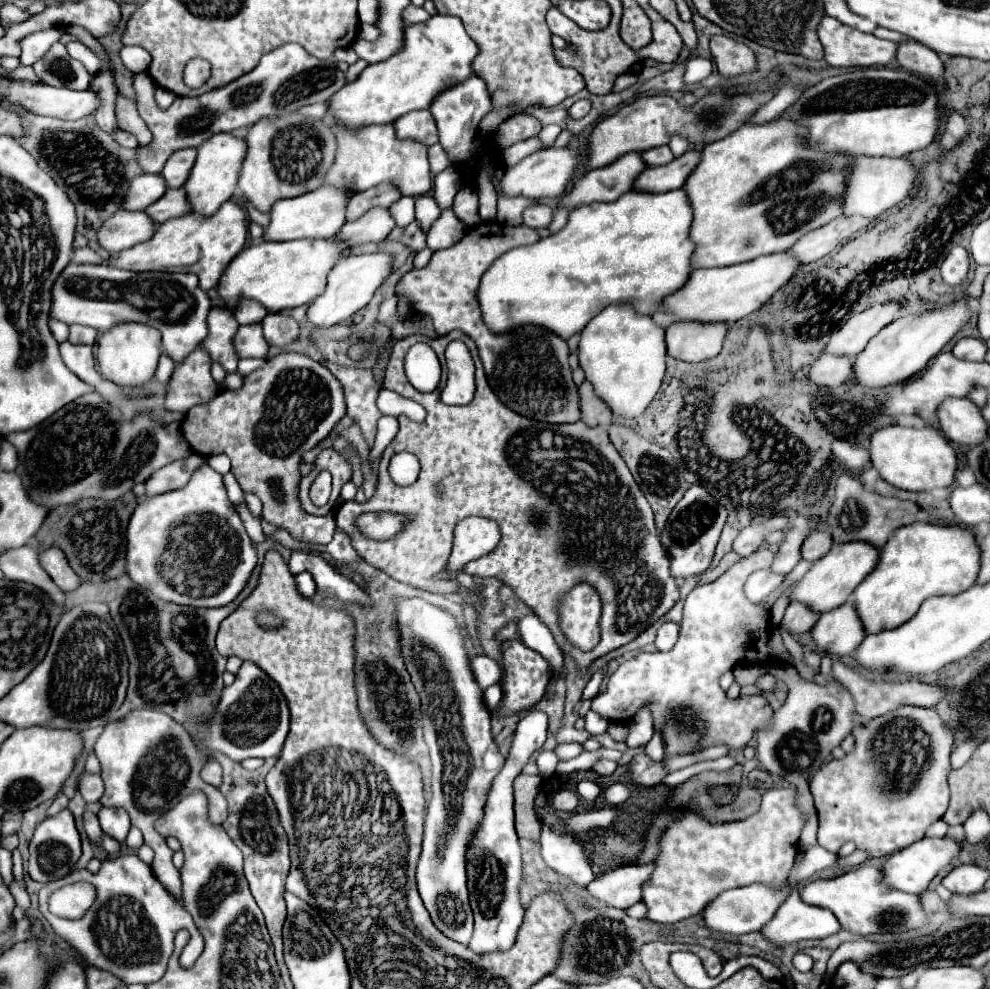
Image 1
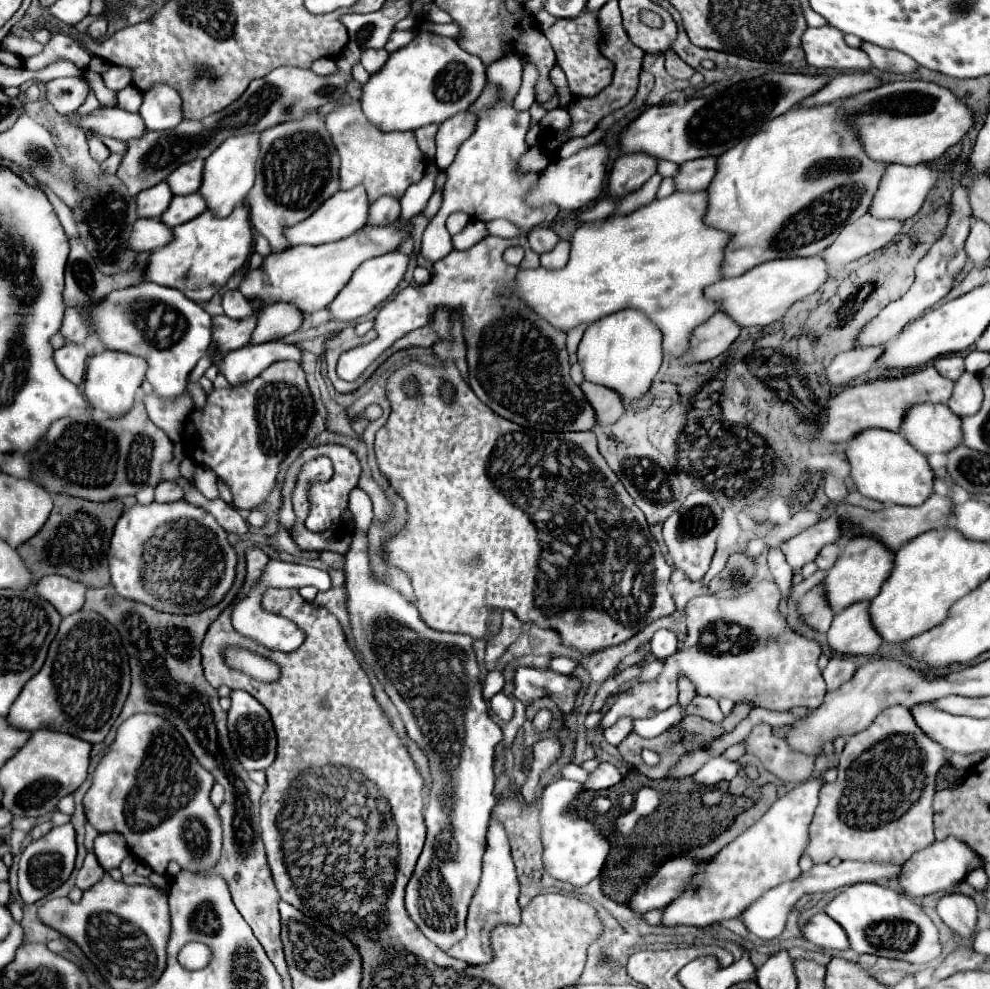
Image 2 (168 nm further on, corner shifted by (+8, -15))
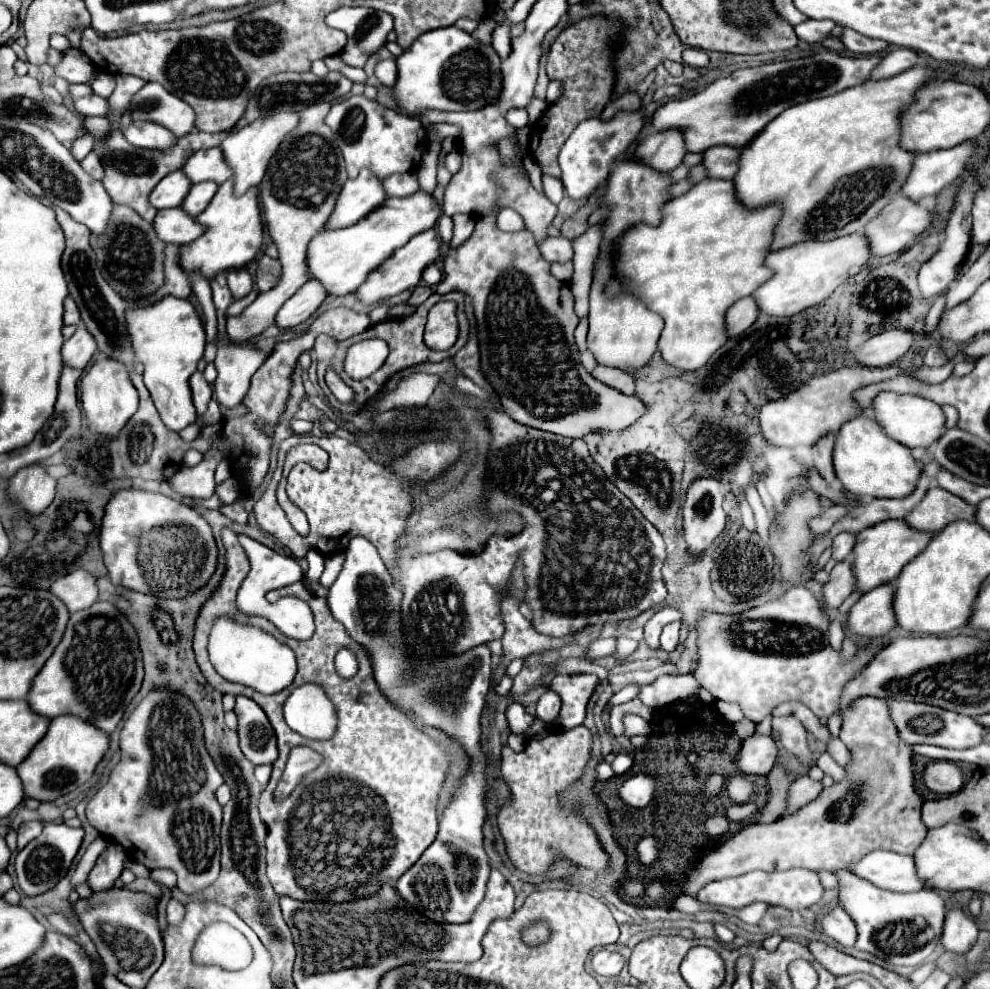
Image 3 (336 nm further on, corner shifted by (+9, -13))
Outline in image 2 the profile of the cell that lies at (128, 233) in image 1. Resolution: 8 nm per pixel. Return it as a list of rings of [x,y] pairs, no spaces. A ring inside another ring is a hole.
[[[137,219],[137,223],[133,223],[133,231],[129,233],[127,247],[135,253],[155,251],[169,243],[169,239],[171,229],[163,225],[159,219]]]

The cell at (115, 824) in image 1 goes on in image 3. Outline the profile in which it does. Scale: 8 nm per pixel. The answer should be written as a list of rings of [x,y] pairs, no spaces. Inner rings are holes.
[[[108,845],[108,849],[104,851],[104,855],[96,861],[94,869],[88,875],[88,885],[90,889],[96,891],[108,891],[114,887],[114,881],[120,877],[122,869],[124,869],[124,861],[126,861],[126,853],[120,845]]]

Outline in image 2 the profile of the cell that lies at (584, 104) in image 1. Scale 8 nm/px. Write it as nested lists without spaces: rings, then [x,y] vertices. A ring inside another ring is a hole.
[[[551,109],[547,111],[547,115],[541,119],[539,123],[543,129],[549,131],[557,131],[557,133],[565,133],[571,127],[571,117],[565,109]]]

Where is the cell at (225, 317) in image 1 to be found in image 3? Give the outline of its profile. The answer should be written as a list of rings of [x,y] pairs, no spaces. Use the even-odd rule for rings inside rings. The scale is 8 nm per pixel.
[[[316,103],[300,111],[300,125],[280,145],[260,183],[260,203],[264,207],[270,237],[280,253],[282,279],[268,293],[260,293],[258,299],[248,309],[244,309],[242,315],[228,317],[226,331],[232,341],[248,341],[260,335],[268,325],[274,323],[280,305],[284,305],[284,301],[310,279],[310,271],[306,265],[308,243],[312,241],[312,237],[316,237],[316,233],[320,233],[320,229],[324,229],[328,217],[332,215],[336,199],[348,179],[342,153],[334,143],[334,133],[324,123],[330,107],[330,103]]]

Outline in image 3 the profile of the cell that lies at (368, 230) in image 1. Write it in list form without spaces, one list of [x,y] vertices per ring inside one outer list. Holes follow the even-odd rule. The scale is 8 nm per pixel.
[[[396,173],[392,177],[386,177],[384,187],[388,197],[408,197],[420,189],[416,173]]]

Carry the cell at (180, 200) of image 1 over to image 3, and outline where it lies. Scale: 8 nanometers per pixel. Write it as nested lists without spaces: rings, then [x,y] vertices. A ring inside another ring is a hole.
[[[202,181],[200,185],[192,185],[186,201],[182,203],[182,209],[194,217],[200,215],[208,207],[208,203],[216,195],[216,191],[218,191],[218,183],[214,183],[214,181]]]

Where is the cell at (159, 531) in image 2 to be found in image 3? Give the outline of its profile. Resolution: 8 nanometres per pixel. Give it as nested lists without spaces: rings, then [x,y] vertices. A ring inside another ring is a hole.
[[[120,489],[112,493],[102,517],[100,549],[114,585],[122,585],[126,589],[150,595],[166,595],[170,599],[186,597],[188,593],[200,589],[214,573],[218,555],[212,529],[202,515],[198,515],[192,507],[174,501],[162,493],[150,493],[140,489]]]

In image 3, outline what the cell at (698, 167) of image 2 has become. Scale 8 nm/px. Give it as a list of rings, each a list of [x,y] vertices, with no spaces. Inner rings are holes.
[[[718,145],[704,151],[704,165],[714,179],[732,179],[738,173],[742,149],[732,149],[730,145]]]

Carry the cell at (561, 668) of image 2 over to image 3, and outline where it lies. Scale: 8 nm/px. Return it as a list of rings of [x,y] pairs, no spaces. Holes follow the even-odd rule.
[[[610,637],[610,639],[598,639],[590,645],[588,653],[586,653],[586,659],[594,661],[594,659],[600,659],[600,657],[606,657],[606,655],[612,655],[616,651],[616,643],[618,639],[616,637]]]

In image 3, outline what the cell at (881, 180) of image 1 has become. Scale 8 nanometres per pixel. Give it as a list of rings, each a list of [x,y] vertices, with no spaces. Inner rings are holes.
[[[968,141],[946,151],[920,153],[914,161],[914,169],[902,185],[902,193],[912,201],[940,193],[944,187],[952,185],[966,173],[968,159],[972,155],[974,145]]]

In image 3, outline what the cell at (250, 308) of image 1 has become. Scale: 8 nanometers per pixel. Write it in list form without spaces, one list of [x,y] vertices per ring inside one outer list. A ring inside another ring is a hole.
[[[246,269],[228,271],[226,277],[228,277],[228,287],[236,299],[240,299],[252,291],[252,277]]]

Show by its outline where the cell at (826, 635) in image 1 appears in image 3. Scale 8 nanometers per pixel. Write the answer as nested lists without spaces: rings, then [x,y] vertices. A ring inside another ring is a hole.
[[[884,583],[868,593],[850,609],[848,631],[864,637],[882,637],[896,625],[892,613],[892,583]]]

